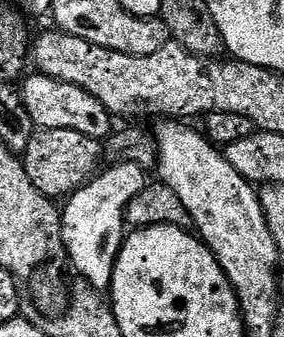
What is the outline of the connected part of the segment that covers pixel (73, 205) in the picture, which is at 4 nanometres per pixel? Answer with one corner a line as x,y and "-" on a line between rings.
114,162
109,169
102,170
84,187
76,188
61,217
61,236
73,270
98,289
112,284
113,270
127,234
125,209
147,182
147,171
137,163

